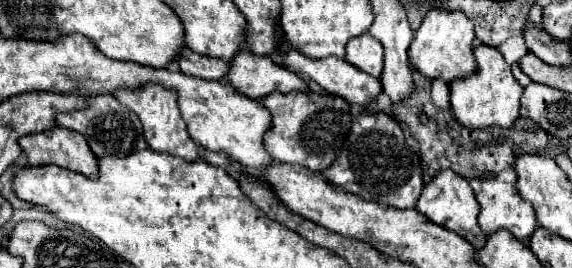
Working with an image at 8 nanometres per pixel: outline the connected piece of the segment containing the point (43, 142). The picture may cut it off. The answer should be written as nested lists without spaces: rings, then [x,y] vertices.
[[[53,126],[39,134],[27,134],[19,138],[19,146],[27,154],[31,166],[55,164],[89,178],[97,176],[97,158],[91,152],[83,134]]]

